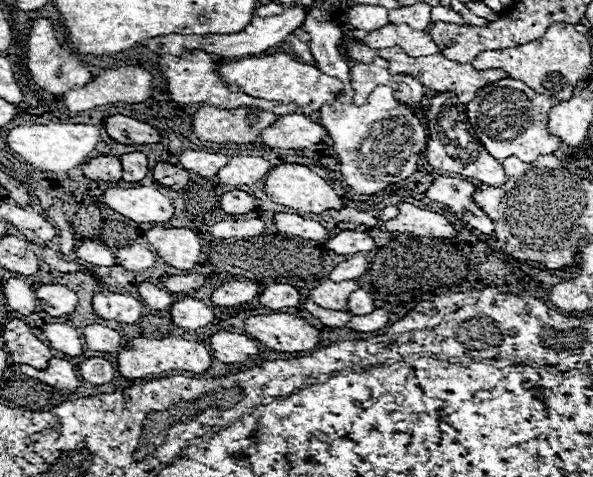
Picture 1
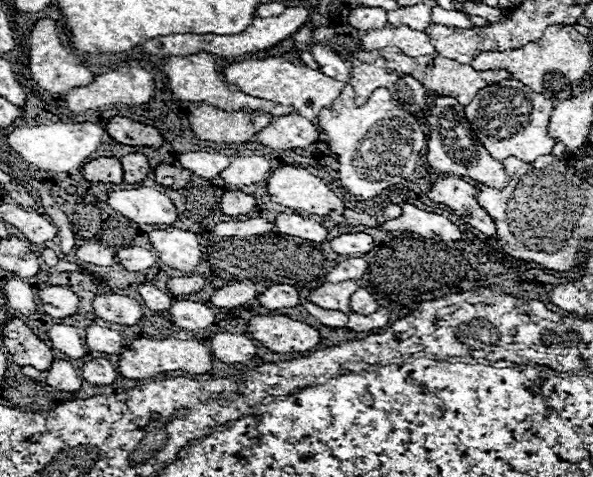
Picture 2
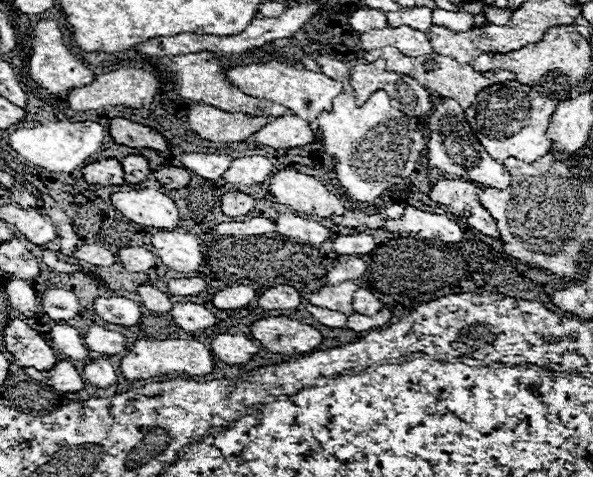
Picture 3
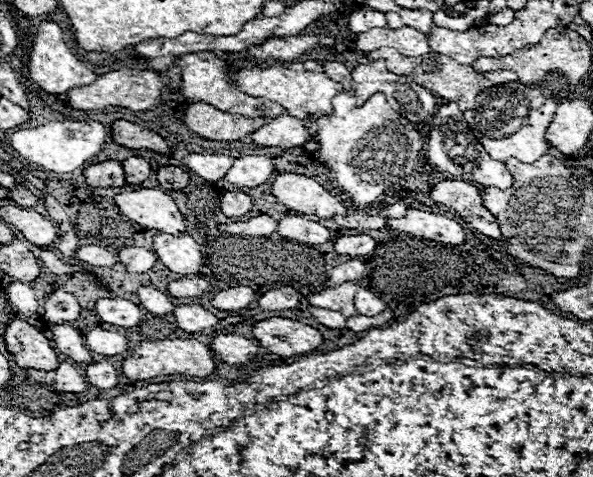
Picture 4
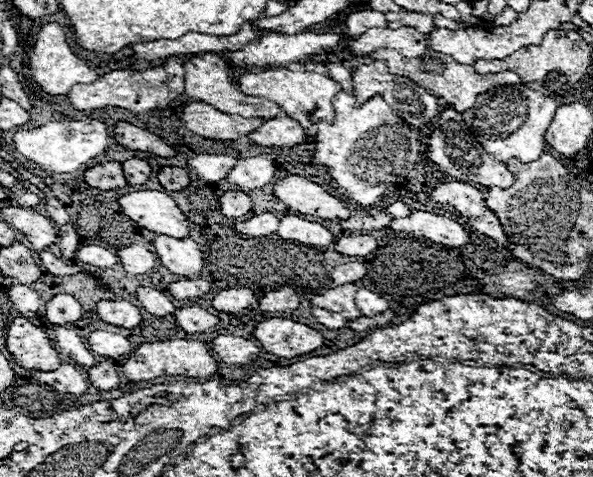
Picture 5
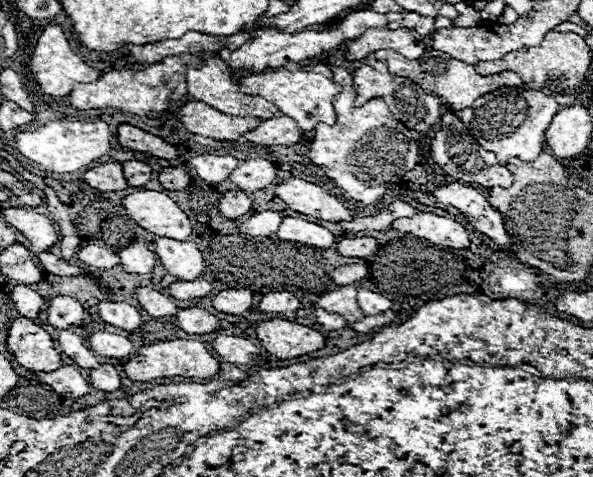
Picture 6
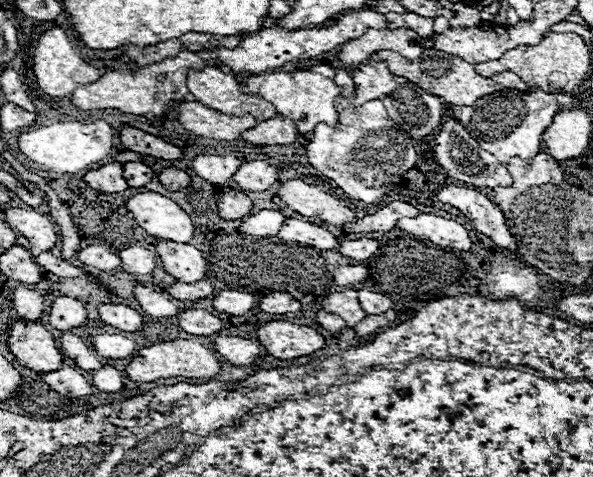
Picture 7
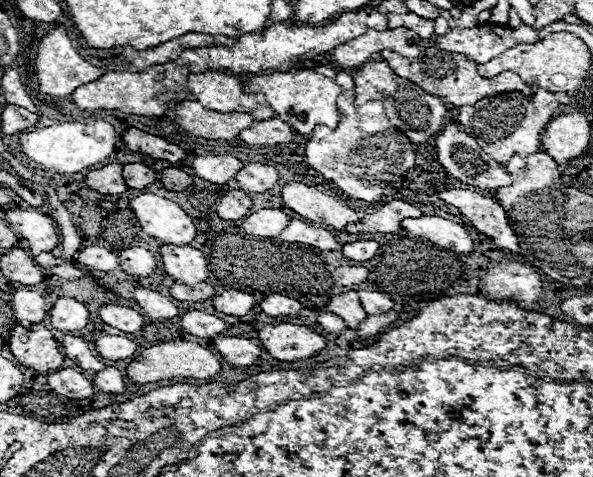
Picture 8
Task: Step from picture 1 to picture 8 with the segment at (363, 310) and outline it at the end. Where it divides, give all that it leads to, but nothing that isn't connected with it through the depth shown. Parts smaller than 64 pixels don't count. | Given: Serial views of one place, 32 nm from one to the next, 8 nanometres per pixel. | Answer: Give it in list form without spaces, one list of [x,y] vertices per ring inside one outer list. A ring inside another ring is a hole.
[[[360,290],[358,292],[360,304],[366,310],[366,314],[376,316],[376,314],[384,314],[388,310],[392,310],[394,302],[390,298],[386,298],[386,294],[382,292],[370,292],[370,290]]]

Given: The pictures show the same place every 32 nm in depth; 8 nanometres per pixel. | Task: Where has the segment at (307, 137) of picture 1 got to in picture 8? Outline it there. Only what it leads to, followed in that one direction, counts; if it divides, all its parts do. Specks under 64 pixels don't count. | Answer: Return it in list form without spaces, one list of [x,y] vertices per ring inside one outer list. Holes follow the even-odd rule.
[[[274,116],[262,122],[254,122],[250,128],[242,130],[238,138],[244,140],[246,144],[268,146],[268,144],[288,144],[294,140],[294,134],[296,130],[288,122]]]

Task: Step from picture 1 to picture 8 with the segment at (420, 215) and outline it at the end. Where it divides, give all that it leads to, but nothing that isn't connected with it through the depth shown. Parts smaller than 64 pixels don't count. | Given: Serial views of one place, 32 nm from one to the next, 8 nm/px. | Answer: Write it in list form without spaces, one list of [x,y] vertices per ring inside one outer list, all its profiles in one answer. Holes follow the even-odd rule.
[[[424,214],[420,218],[404,218],[402,228],[410,232],[412,236],[420,236],[426,240],[432,240],[434,244],[442,248],[450,248],[454,252],[470,254],[474,250],[472,238],[468,236],[468,230],[452,220],[444,220],[440,216]]]

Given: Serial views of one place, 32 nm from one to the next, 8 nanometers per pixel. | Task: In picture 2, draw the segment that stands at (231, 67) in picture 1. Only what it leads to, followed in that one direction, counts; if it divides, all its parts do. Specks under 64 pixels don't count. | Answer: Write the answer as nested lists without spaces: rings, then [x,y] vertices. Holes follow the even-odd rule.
[[[284,54],[260,58],[260,60],[234,62],[234,64],[228,64],[222,70],[222,74],[226,76],[226,82],[238,86],[248,96],[272,100],[272,102],[278,102],[278,104],[284,104],[284,106],[294,106],[296,114],[306,116],[308,120],[316,120],[318,112],[324,106],[330,106],[334,102],[334,98],[344,88],[344,84],[340,80],[330,78],[330,76],[322,74],[320,70],[312,70],[306,64],[294,64]]]

